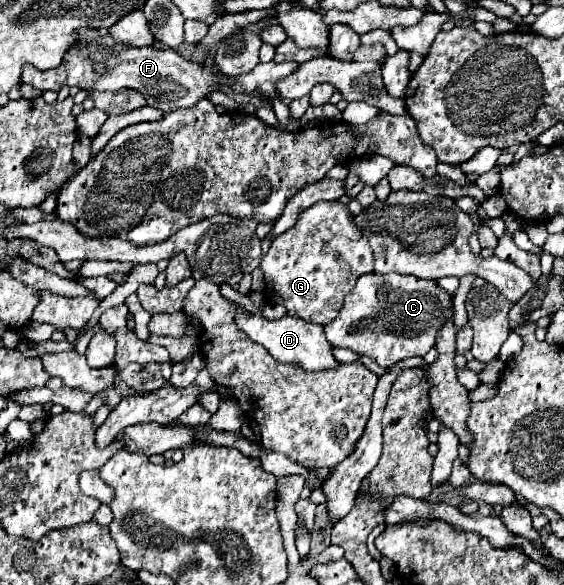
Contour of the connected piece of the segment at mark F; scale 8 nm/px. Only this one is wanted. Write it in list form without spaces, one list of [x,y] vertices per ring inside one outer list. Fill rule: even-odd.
[[[77,30],[77,42],[73,42],[73,46],[65,52],[63,62],[55,70],[43,72],[43,70],[37,70],[35,66],[25,64],[21,72],[21,82],[27,82],[39,90],[55,90],[55,92],[59,92],[63,86],[77,86],[83,90],[109,90],[109,92],[131,88],[143,94],[149,106],[169,112],[169,110],[193,106],[197,100],[205,98],[207,92],[211,90],[229,92],[229,86],[233,84],[243,84],[247,94],[255,90],[263,90],[269,98],[275,98],[277,96],[275,84],[281,78],[293,74],[297,66],[299,64],[295,62],[283,62],[283,64],[267,62],[267,64],[257,64],[255,70],[251,70],[249,74],[241,74],[237,78],[217,78],[209,68],[205,68],[203,64],[185,60],[175,50],[161,50],[153,46],[147,46],[147,48],[125,46],[123,42],[113,42],[107,30]],[[97,62],[105,62],[103,74],[97,74],[93,70]]]

